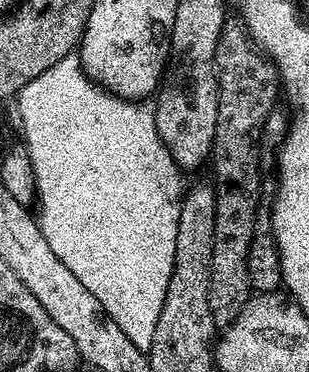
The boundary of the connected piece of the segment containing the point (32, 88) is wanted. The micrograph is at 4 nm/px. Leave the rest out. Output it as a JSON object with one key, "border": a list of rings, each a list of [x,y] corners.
{"border":[[[69,60],[56,63],[48,71],[44,71],[36,79],[29,81],[16,97],[18,113],[22,116],[22,133],[26,136],[24,144],[30,154],[31,165],[35,173],[36,220],[39,227],[42,228],[44,239],[48,239],[48,247],[52,247],[52,251],[62,260],[64,267],[68,267],[68,271],[72,271],[72,275],[76,275],[76,279],[80,279],[80,283],[84,283],[84,287],[88,287],[88,291],[92,291],[92,295],[96,295],[96,299],[104,307],[107,315],[117,323],[120,331],[124,331],[124,335],[128,335],[128,339],[136,348],[146,351],[149,350],[152,343],[152,335],[156,335],[156,323],[160,319],[160,311],[164,307],[164,299],[174,266],[176,223],[180,219],[180,207],[182,206],[180,198],[184,193],[183,174],[158,134],[154,111],[149,104],[146,106],[146,103],[117,99],[107,89],[103,89],[101,85],[91,81],[86,76],[81,64],[70,64]]]}

